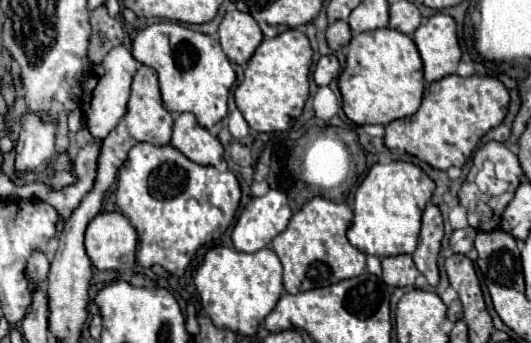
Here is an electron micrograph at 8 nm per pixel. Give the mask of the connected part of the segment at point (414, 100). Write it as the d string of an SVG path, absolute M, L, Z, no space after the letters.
M375 29L353 35L346 47L346 65L337 85L342 96L345 115L357 123L379 123L387 125L395 119L413 115L423 99L423 63L413 39L395 29Z

